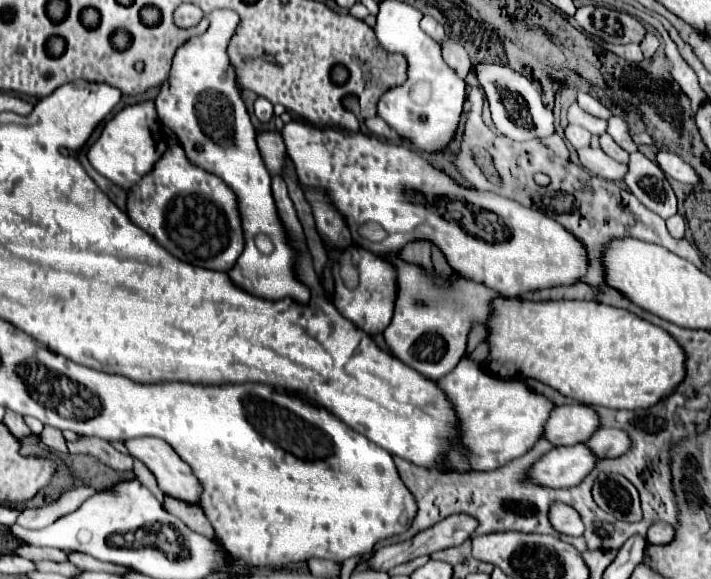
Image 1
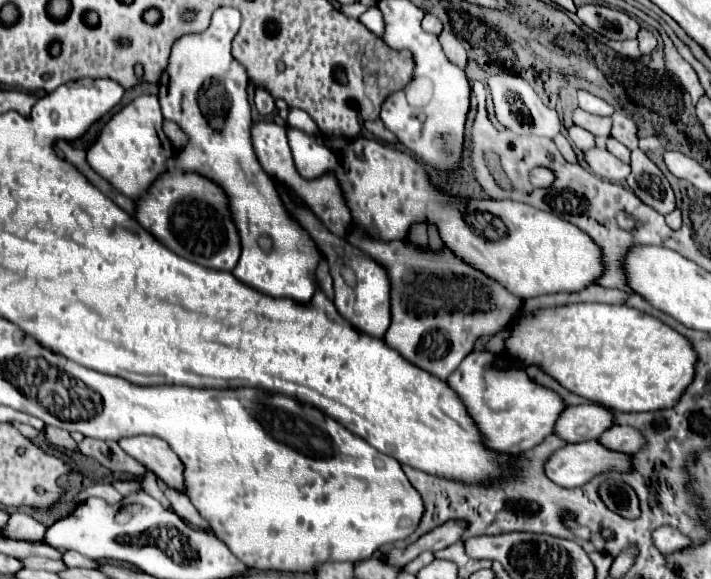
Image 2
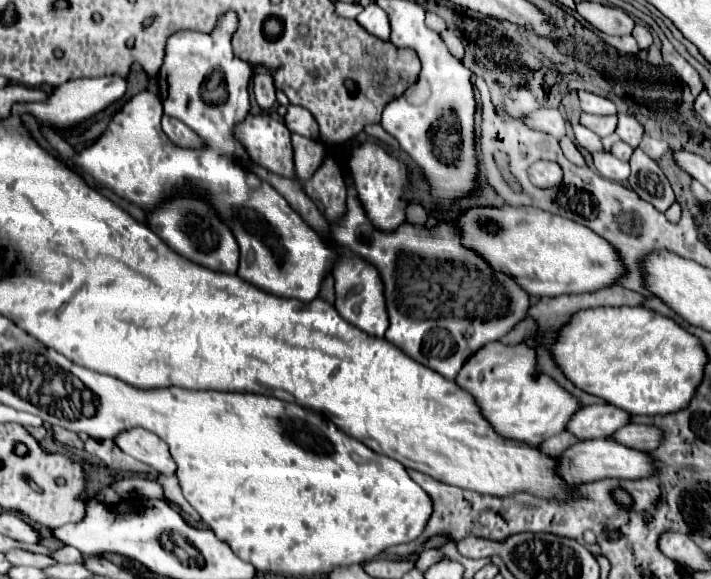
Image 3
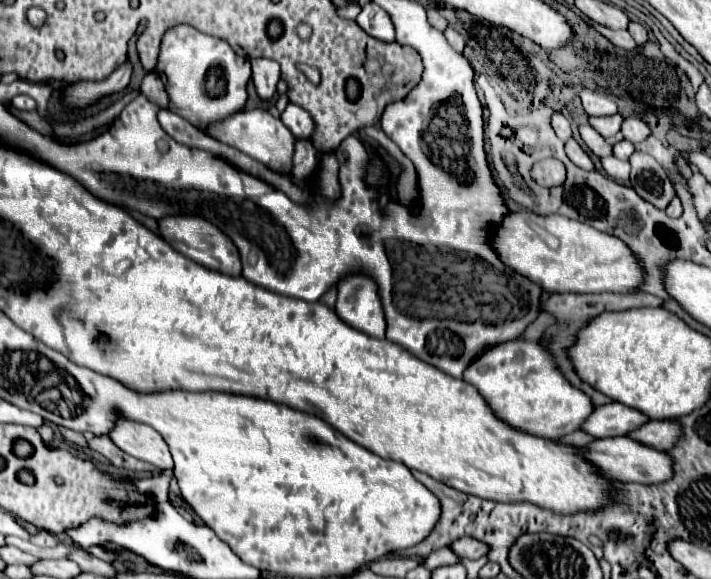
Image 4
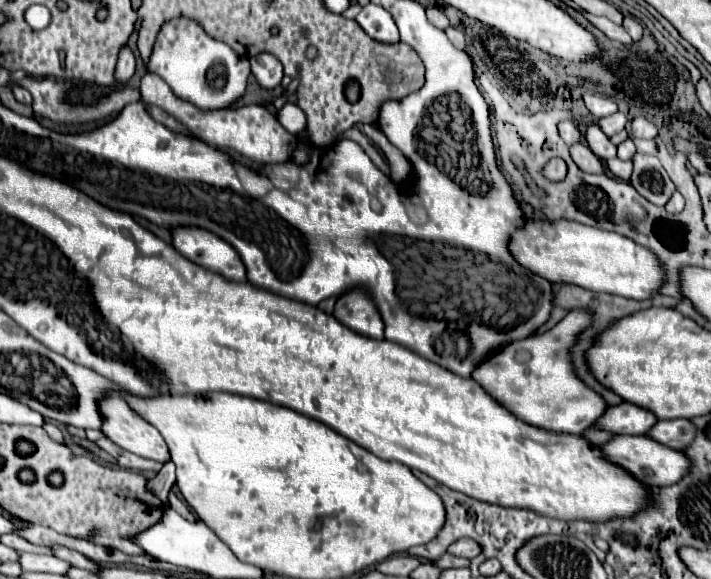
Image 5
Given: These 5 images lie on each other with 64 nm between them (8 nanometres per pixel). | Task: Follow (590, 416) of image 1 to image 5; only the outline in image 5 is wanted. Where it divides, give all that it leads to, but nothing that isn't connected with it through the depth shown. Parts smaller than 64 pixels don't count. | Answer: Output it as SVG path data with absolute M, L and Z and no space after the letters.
M622 402L618 406L610 406L596 426L612 434L648 434L656 422L656 416L646 408Z

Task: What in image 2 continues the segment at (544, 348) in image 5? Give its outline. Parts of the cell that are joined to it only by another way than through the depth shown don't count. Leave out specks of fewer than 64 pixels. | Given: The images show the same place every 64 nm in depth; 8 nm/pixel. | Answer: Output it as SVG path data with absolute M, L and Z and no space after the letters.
M486 350L470 352L446 382L468 406L468 412L480 426L480 432L486 436L488 446L500 452L522 454L534 448L546 436L554 434L556 420L566 408L564 398L558 392L530 380L524 366L498 368L496 356Z

